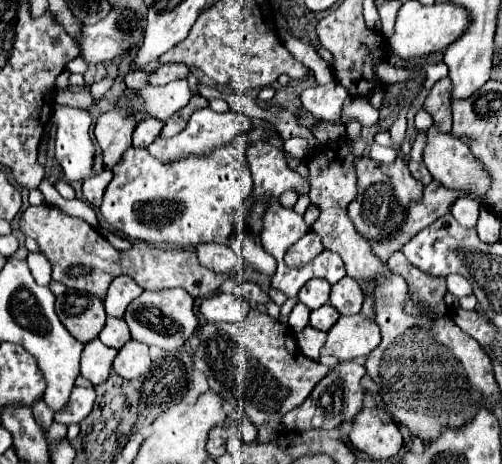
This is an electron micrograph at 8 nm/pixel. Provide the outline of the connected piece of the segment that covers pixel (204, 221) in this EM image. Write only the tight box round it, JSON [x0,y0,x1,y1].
[100,129,264,249]

